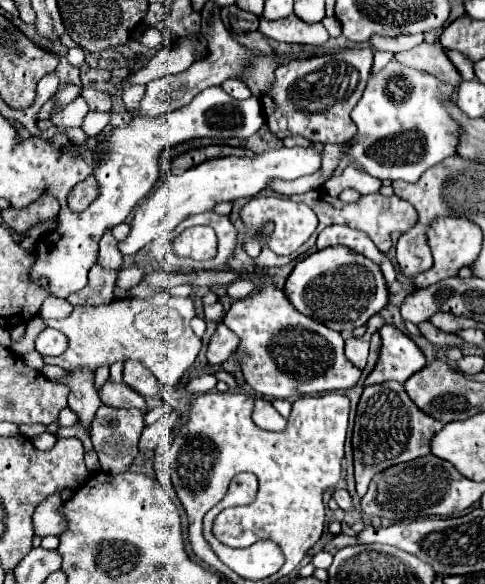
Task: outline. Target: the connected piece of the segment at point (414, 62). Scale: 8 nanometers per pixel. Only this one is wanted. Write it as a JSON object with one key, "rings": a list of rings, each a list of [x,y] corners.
{"rings":[[[422,42],[414,50],[396,54],[396,60],[400,64],[406,64],[406,66],[416,68],[420,72],[426,72],[426,74],[430,74],[430,76],[438,78],[440,82],[450,84],[454,88],[458,88],[462,84],[462,76],[456,70],[456,66],[450,62],[446,52],[428,44],[428,42]]]}

